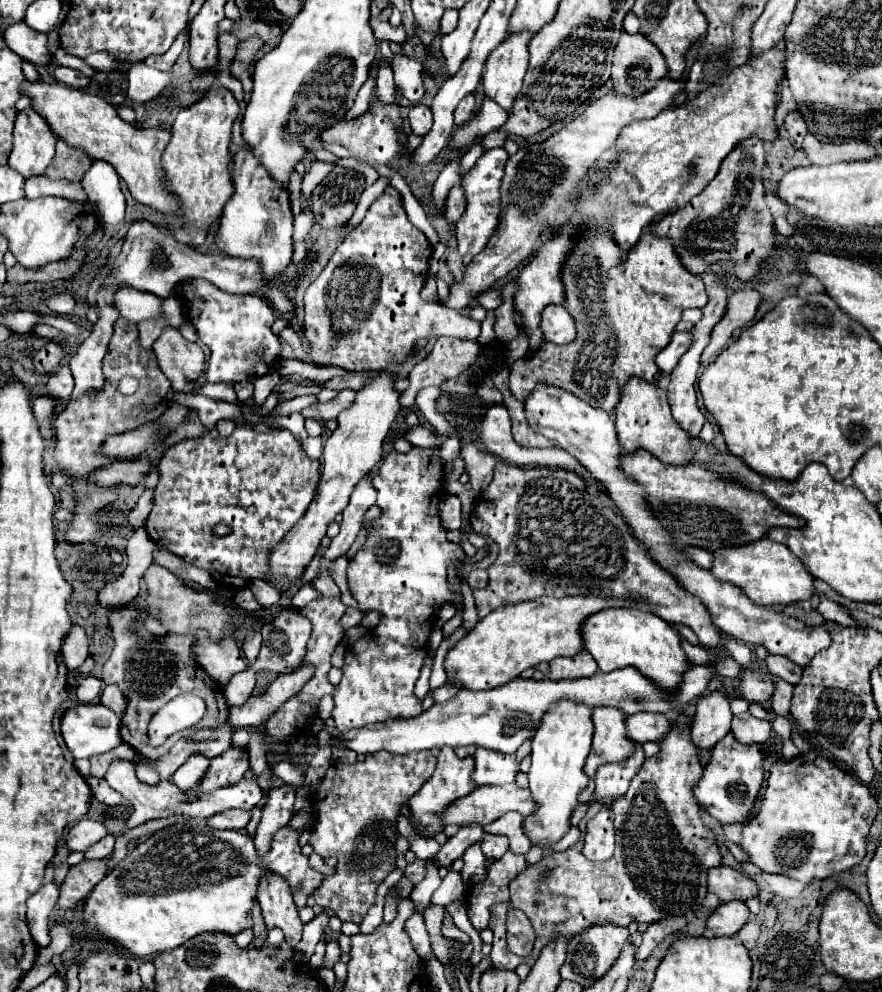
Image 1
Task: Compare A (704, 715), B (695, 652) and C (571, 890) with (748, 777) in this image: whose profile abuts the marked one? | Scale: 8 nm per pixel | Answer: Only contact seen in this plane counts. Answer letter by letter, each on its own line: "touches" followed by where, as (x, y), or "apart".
A: touches (719, 739)
B: apart
C: touches (693, 787)

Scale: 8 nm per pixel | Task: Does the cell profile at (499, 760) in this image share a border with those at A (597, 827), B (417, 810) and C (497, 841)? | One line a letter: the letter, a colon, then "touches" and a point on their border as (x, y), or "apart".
A: apart
B: touches (473, 771)
C: apart

